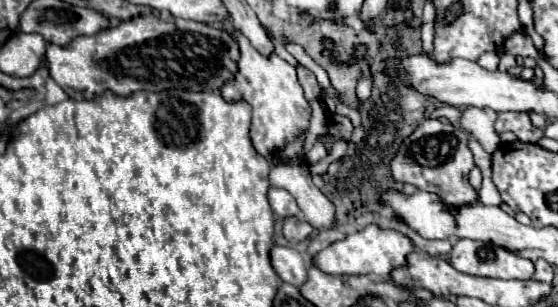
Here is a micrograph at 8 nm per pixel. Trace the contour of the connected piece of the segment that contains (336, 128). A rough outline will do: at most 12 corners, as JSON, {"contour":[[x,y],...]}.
{"contour":[[334,115],[328,131],[342,141],[350,139],[352,127],[348,117]]}

